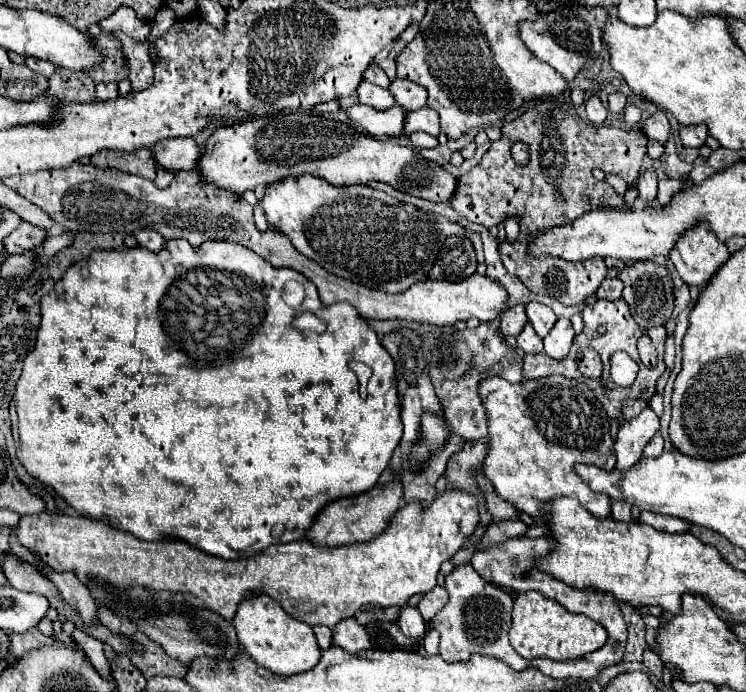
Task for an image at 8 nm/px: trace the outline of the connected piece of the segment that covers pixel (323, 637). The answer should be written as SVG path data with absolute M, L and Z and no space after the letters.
M317 625L313 631L315 631L315 635L317 635L317 641L319 641L319 647L321 647L321 649L327 649L327 647L333 645L333 631L331 631L329 627Z

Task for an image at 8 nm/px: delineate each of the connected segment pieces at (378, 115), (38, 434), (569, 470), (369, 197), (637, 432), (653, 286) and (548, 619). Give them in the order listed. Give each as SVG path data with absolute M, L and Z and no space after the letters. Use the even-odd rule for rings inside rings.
M353 105L345 109L349 121L353 121L361 133L373 135L373 137L399 137L403 129L403 119L405 119L405 109L393 107L393 111L377 111L369 105Z
M175 239L165 241L159 253L151 253L145 247L133 247L129 251L93 251L89 257L73 263L55 283L53 291L41 299L37 341L23 361L23 373L17 381L13 399L19 415L21 445L17 457L21 465L31 477L53 487L79 515L87 519L107 517L113 521L111 525L143 541L169 535L169 539L187 541L191 547L225 559L241 559L271 545L299 541L313 525L319 509L329 501L373 489L379 475L389 465L391 453L399 445L403 433L395 365L365 319L361 319L349 303L335 303L333 307L321 305L315 285L301 273L293 269L275 269L263 263L253 251L229 241L207 241L201 249L191 247L185 239ZM289 279L301 281L305 287L305 301L299 309L287 307L281 299L283 285ZM301 311L315 313L327 325L325 333L299 333L291 329L291 321ZM349 361L359 361L373 369L365 399L361 399L359 381L349 369Z
M493 375L493 377L481 379L477 391L479 391L481 403L483 403L485 411L487 411L487 439L485 439L485 441L487 441L487 445L489 445L487 457L485 457L483 463L481 463L481 473L493 483L497 495L501 495L503 501L509 501L509 503L515 505L519 511L523 511L523 513L527 513L527 515L531 515L531 517L541 519L541 509L543 509L543 505L549 503L553 497L573 497L573 495L577 495L579 503L581 503L591 515L601 517L601 519L607 517L607 515L611 515L611 503L609 503L609 499L605 499L605 495L593 495L593 493L589 491L589 487L585 487L585 483L581 483L581 477L579 477L579 475L573 475L573 463L593 463L593 465L603 467L603 469L613 469L613 467L615 467L613 441L611 441L611 435L609 435L609 421L607 421L605 409L601 407L597 395L593 393L591 387L587 387L587 383L577 381L577 379L567 379L567 377L561 377L561 375L551 375L551 377L535 379L535 381L523 379L523 383L509 383L509 381L505 381L503 377Z
M311 175L289 177L281 183L275 183L267 189L265 197L261 199L261 207L265 209L269 225L283 231L301 255L319 263L321 267L339 277L385 293L401 293L407 291L411 285L427 279L427 273L433 267L439 247L445 243L449 235L469 239L461 223L453 223L443 215L419 211L413 205L401 203L399 199L383 191L371 189L369 185L335 187L325 179Z
M647 407L637 419L619 427L619 435L615 441L615 455L617 455L617 469L631 467L641 459L645 445L651 437L659 431L659 417Z
M637 261L637 263L629 265L627 269L619 271L619 279L625 285L623 299L629 305L633 319L637 319L637 323L641 327L647 329L647 327L665 325L667 319L671 319L671 313L673 313L673 283L671 283L671 275L669 275L667 267L659 267L651 261Z
M537 591L519 593L513 603L513 627L509 631L509 639L513 649L525 657L525 659L537 659L537 657L549 657L557 661L577 659L581 655L587 655L607 641L607 631L593 619L585 615L569 613L559 603L545 599Z

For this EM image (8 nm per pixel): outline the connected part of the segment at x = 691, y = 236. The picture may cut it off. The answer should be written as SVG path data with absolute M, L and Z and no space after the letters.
M699 221L677 239L669 259L687 285L703 287L719 269L719 265L729 259L729 251L715 237L709 223Z

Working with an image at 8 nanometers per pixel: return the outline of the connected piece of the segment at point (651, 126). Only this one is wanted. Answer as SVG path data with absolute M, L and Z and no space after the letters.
M657 111L655 115L651 115L645 123L643 123L643 131L649 139L657 139L661 143L665 143L669 139L669 131L671 131L671 125L669 125L669 119L667 119L667 113L665 111Z

